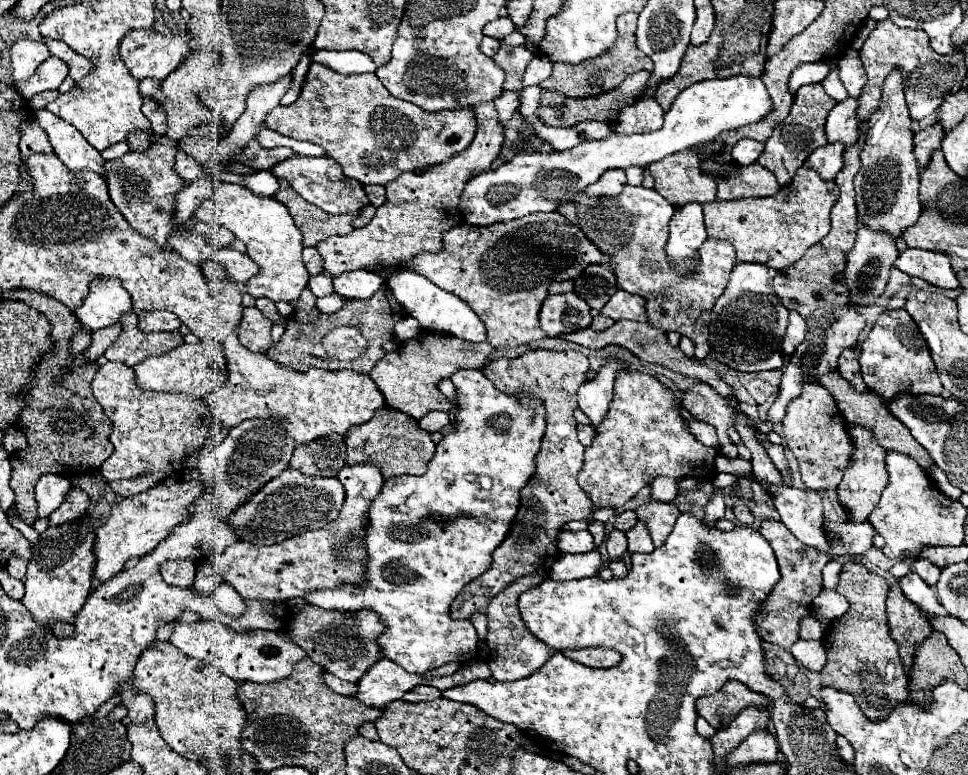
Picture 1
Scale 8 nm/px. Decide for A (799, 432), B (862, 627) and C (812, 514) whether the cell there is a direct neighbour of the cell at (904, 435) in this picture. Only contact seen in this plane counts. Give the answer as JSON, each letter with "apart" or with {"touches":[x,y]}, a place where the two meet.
{"A":{"touches":[834,400]},"B":"apart","C":"apart"}

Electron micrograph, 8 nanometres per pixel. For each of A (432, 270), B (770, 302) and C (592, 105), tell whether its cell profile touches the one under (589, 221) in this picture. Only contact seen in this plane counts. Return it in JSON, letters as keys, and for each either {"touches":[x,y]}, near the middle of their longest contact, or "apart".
{"A":{"touches":[590,241]},"B":{"touches":[712,308]},"C":"apart"}

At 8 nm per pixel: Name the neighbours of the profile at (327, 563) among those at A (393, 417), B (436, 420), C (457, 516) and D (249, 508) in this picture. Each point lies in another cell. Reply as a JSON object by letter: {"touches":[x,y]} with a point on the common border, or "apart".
{"A":{"touches":[369,462]},"B":"apart","C":{"touches":[363,548]},"D":{"touches":[305,531]}}

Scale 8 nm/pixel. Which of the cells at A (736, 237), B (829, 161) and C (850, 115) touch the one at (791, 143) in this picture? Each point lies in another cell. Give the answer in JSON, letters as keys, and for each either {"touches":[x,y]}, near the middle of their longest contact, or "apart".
{"A":{"touches":[793,177]},"B":{"touches":[814,151]},"C":{"touches":[825,123]}}

